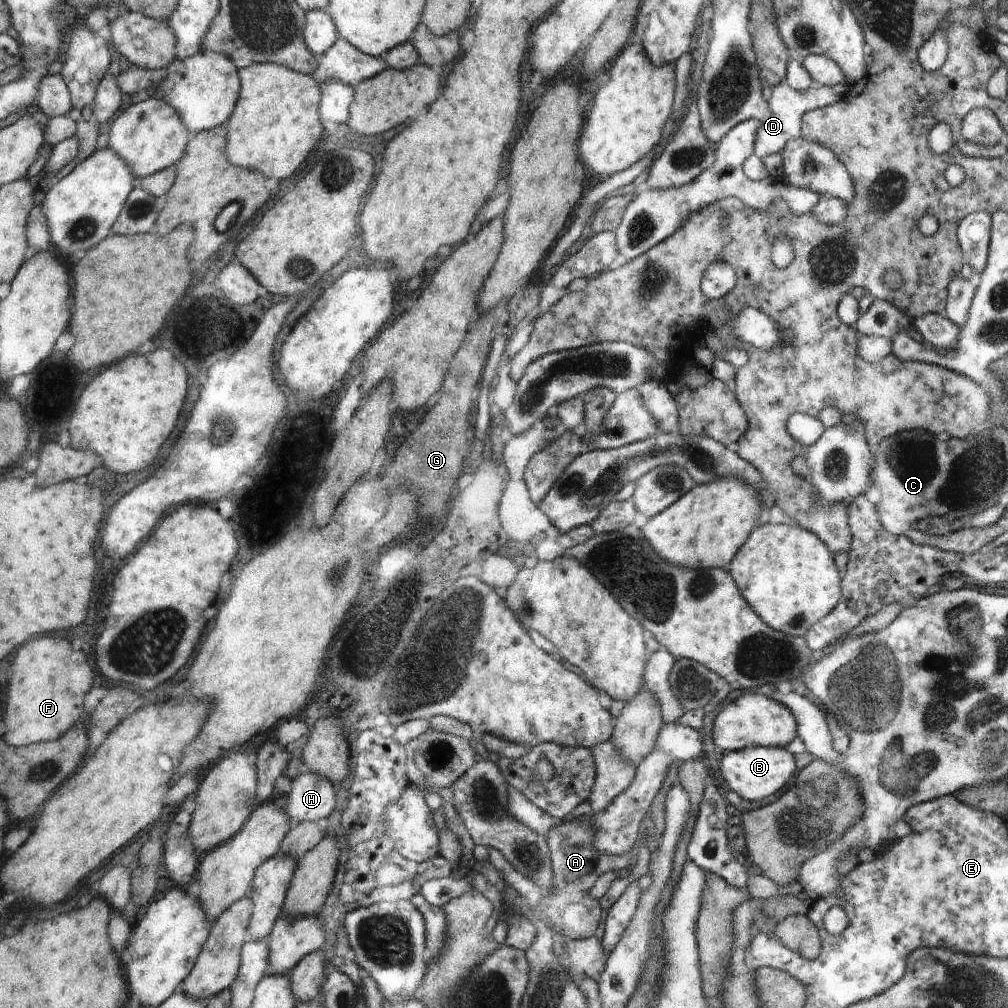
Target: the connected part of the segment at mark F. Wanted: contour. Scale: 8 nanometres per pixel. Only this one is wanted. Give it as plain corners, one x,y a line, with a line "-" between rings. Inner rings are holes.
44,636
32,640
18,652
14,686
10,684
8,694
8,742
14,746
30,746
46,740
58,740
72,730
82,714
86,692
92,688
92,670
84,652
76,650
74,644
60,636
-
12,714
14,714
14,736
12,736

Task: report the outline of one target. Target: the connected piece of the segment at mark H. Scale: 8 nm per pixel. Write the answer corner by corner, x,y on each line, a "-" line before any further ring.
303,770
292,781
287,794
288,805
284,810
293,824
322,820
334,810
334,796
336,790
331,779

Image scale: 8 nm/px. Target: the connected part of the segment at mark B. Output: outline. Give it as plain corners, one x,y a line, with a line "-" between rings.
748,747
724,754
720,762
720,774
728,786
750,802
760,802
776,794
796,772
794,756
785,747

